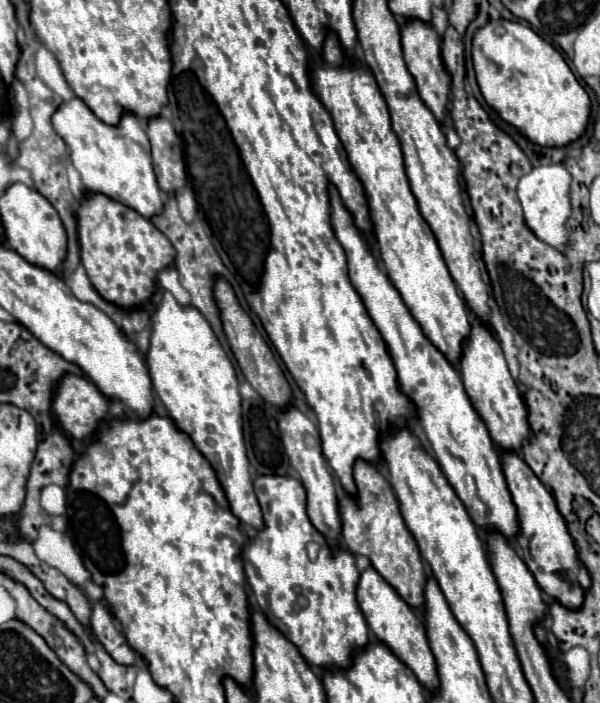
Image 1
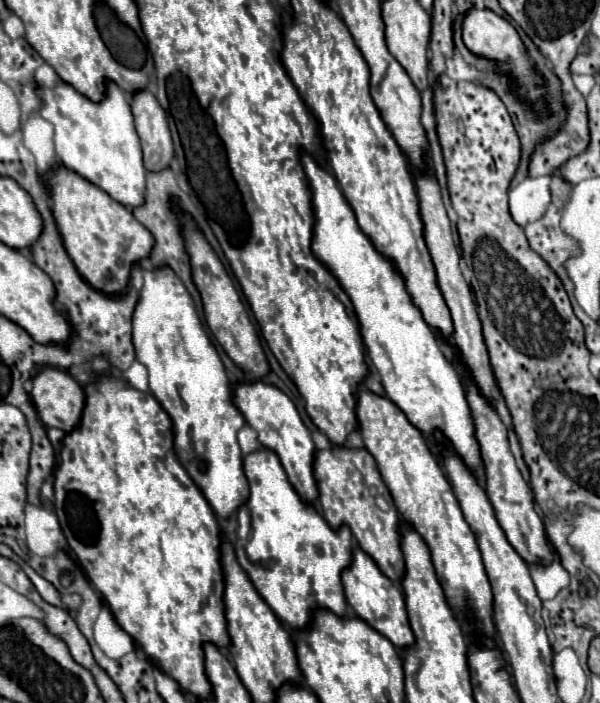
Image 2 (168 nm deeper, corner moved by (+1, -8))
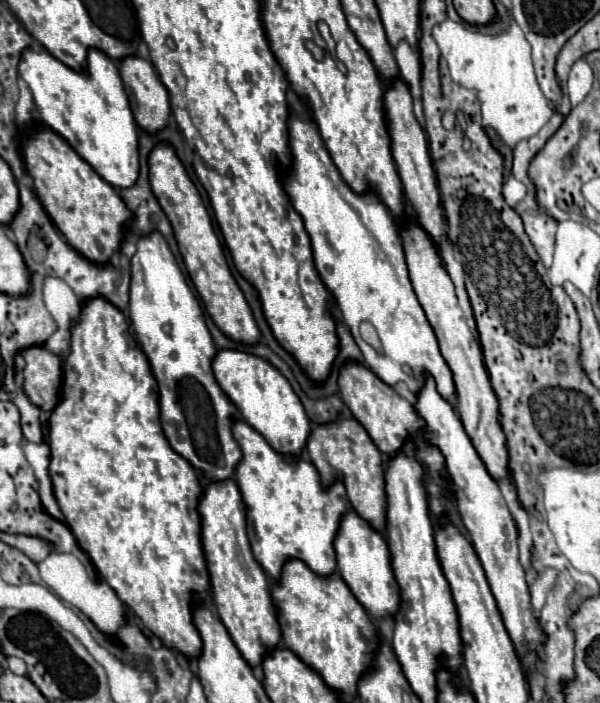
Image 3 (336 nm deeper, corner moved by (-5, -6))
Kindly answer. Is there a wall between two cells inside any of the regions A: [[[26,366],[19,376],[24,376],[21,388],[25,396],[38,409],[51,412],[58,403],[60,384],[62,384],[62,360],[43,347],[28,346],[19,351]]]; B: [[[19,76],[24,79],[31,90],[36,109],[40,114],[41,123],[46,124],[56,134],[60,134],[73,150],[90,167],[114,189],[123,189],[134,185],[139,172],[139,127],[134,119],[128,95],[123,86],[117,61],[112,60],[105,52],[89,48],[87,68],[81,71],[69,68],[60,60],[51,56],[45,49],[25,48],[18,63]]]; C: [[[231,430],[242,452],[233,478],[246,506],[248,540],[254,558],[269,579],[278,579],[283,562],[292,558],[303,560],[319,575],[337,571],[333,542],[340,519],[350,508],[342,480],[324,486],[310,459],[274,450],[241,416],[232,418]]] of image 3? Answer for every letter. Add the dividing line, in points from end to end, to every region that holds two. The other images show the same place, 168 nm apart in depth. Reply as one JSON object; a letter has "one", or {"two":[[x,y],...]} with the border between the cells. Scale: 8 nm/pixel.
{"A":"one","B":"one","C":"one"}

